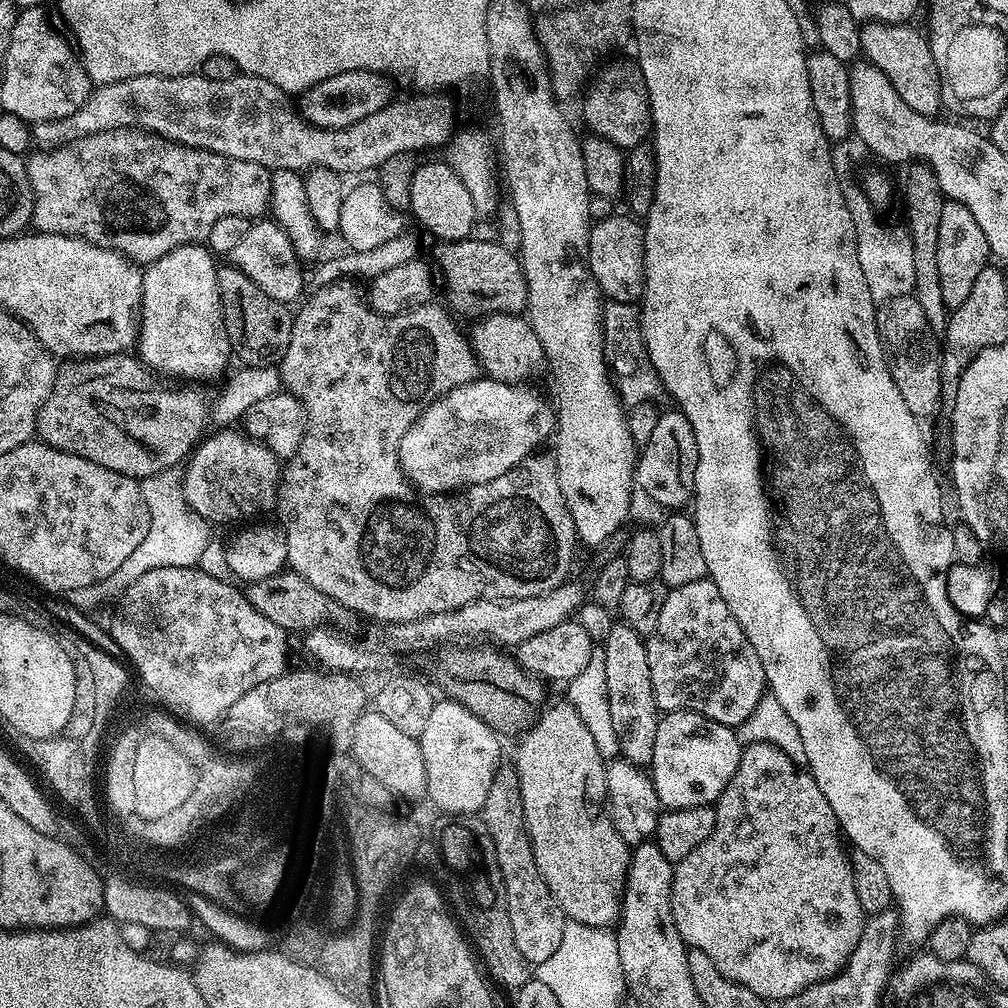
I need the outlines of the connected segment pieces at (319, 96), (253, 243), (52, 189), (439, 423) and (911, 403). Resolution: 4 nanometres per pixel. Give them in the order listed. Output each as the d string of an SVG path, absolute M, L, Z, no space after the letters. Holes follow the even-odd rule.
M346 70L317 84L311 84L298 96L298 111L315 128L345 128L378 114L393 99L392 88L385 75L366 70ZM300 100L300 104L299 104Z
M260 218L249 223L246 238L242 238L238 246L234 246L230 260L248 278L262 286L262 290L266 290L270 298L278 298L278 302L286 305L291 305L292 300L301 299L300 291L304 288L304 280L306 284L306 272L304 276L304 268L300 265L302 256L296 251L284 227L277 224L275 219Z
M116 128L113 132L83 136L73 144L65 145L57 150L36 150L27 157L28 177L32 188L36 191L36 209L32 215L32 224L42 232L59 232L62 236L78 236L81 240L90 240L101 244L104 248L115 248L125 256L137 262L151 262L162 258L170 250L182 244L200 244L207 241L210 229L218 218L226 218L226 214L238 214L249 218L260 218L272 206L272 173L258 162L246 162L242 158L230 158L210 150L191 148L185 144L176 144L163 136L154 136L151 132L141 132L138 128Z
M481 378L472 384L450 390L426 406L426 410L412 423L400 443L400 465L404 467L411 483L422 492L448 494L453 490L463 490L469 484L490 482L533 455L539 449L536 447L547 436L549 439L553 435L554 408L526 385L524 382Z
M915 295L880 302L876 310L876 325L884 343L884 354L888 358L894 386L898 386L910 414L918 418L934 415L940 406L940 391L946 388L940 377L942 340L934 334L934 330L930 330L930 322L926 322L926 313L922 306L918 306Z

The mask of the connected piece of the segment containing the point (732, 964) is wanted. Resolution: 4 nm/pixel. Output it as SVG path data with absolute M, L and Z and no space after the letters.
M749 744L741 751L738 770L714 807L716 826L710 838L702 846L698 846L698 850L686 854L686 858L682 858L675 865L672 873L672 913L678 926L678 934L685 945L702 950L702 954L706 954L706 958L710 958L710 962L714 962L714 966L718 966L718 970L722 970L726 978L746 986L746 990L754 990L754 994L761 996L766 1002L783 1002L818 982L829 980L843 968L854 946L858 946L858 938L862 938L864 933L866 913L858 902L858 893L854 890L852 862L849 853L844 853L840 824L834 810L830 810L830 802L826 802L826 794L818 790L818 782L814 782L811 772L794 763L777 748L769 744Z

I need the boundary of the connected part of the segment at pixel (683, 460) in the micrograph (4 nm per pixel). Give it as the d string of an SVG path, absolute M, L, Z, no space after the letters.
M679 410L660 412L658 423L649 440L642 445L636 461L635 483L653 500L668 510L680 510L693 499L696 491L696 467L698 466L698 442L687 418Z

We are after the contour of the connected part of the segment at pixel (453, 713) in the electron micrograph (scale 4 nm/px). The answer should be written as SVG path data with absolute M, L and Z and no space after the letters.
M440 698L434 710L430 710L426 730L422 730L418 739L425 758L431 803L447 814L479 813L490 791L490 782L494 782L496 769L502 763L501 737L459 700Z

